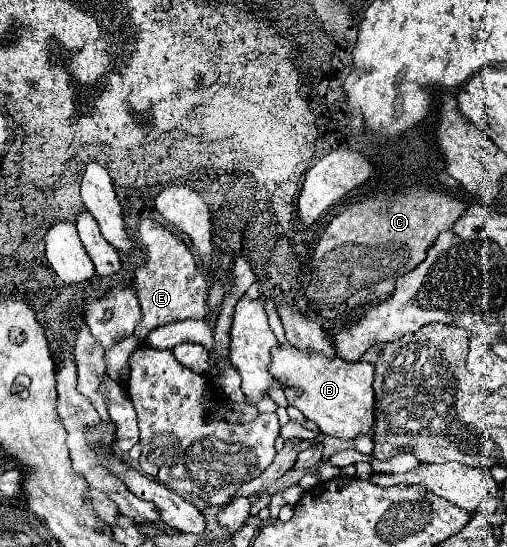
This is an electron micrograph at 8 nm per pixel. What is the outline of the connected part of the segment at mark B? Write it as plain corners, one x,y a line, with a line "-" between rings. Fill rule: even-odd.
280,345
272,353
270,371
288,385
288,389
284,389
288,401
298,407
306,419
316,421
324,435
344,441
354,441
358,435
374,435
374,367
370,363
346,363
344,359
330,363
316,353
308,355
292,345
-
296,389
302,389
302,393
296,393

